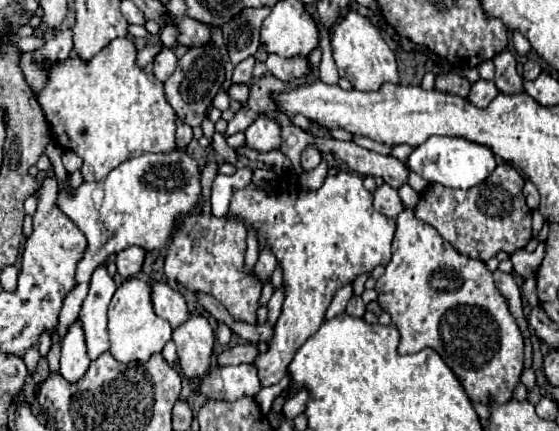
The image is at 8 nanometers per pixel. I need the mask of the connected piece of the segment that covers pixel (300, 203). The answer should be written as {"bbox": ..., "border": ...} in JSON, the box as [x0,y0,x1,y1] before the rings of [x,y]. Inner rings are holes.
{"bbox":[229,171,395,387],"border":[[[349,171],[327,175],[321,189],[311,193],[303,193],[293,181],[283,183],[275,195],[249,185],[235,191],[229,215],[239,215],[247,227],[259,229],[259,245],[271,245],[283,267],[287,295],[279,323],[267,341],[267,353],[259,353],[255,359],[261,385],[267,387],[281,381],[299,345],[319,329],[333,293],[359,273],[371,273],[377,265],[391,261],[395,219],[373,209],[373,195],[363,187],[363,177]],[[301,321],[303,327],[287,327]]]}

